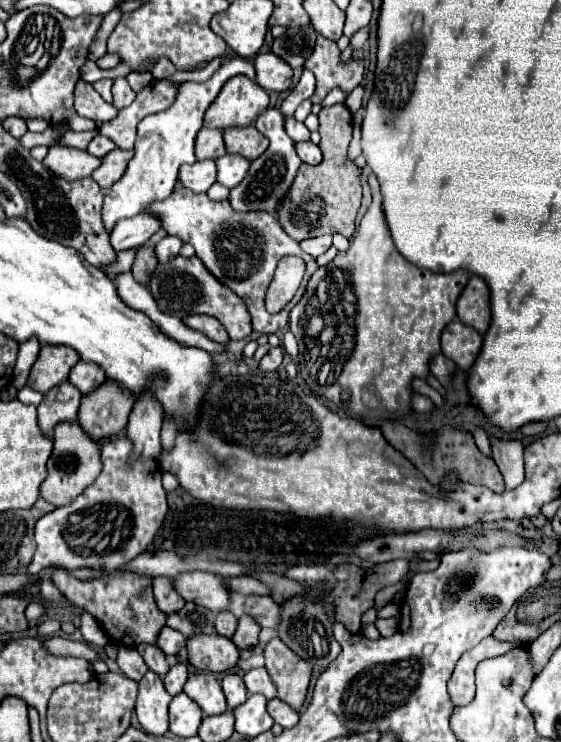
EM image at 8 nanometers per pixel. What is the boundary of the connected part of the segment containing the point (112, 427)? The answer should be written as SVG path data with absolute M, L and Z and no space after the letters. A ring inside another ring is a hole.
M106 380L94 392L82 396L78 422L92 440L118 434L126 428L134 402L136 394L132 390L114 380Z

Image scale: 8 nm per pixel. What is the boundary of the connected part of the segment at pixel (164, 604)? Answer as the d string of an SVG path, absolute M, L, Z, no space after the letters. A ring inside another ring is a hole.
M154 578L154 580L152 580L152 586L154 586L154 592L156 592L156 594L154 594L156 604L158 604L158 608L160 608L164 614L174 614L174 612L182 610L182 606L186 604L186 602L176 594L176 590L172 590L168 578Z

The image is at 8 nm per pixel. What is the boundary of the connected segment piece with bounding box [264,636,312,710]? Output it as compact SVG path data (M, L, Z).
M278 636L268 642L268 646L264 648L264 656L266 670L278 688L278 698L294 710L300 710L306 700L312 664L288 650L288 646Z

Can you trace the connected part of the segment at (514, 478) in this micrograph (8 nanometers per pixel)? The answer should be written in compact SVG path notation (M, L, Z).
M492 438L492 458L500 466L506 490L514 490L524 480L522 452L524 444L518 440Z

